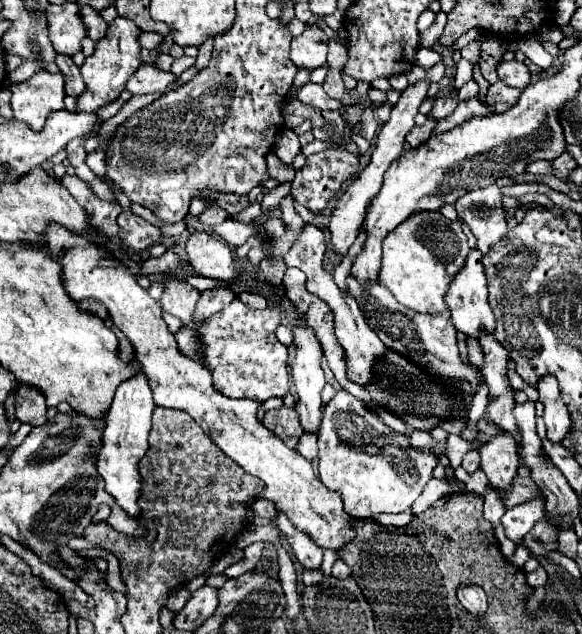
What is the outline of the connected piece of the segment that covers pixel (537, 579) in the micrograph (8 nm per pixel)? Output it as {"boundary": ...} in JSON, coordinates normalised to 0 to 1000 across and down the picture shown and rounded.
{"boundary":[[[930,893],[918,902],[904,905],[904,916],[916,927],[935,926],[940,920],[940,913],[940,904]]]}

